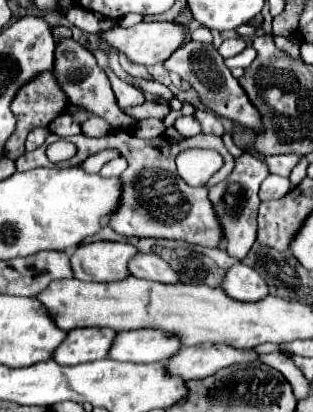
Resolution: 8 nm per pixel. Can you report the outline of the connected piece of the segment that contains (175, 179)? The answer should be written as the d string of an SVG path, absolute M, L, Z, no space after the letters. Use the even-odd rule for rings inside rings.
M114 129L106 133L104 137L76 137L78 155L72 161L66 163L50 163L46 157L46 145L32 153L24 153L16 159L16 171L28 171L34 167L78 167L82 161L86 161L90 155L96 155L104 149L116 149L120 155L128 161L126 171L120 175L122 181L122 195L120 203L114 213L106 217L108 227L112 227L120 235L136 235L136 237L160 237L160 239L180 239L194 245L204 247L218 247L222 243L222 231L218 231L218 221L214 219L214 209L208 199L208 189L214 183L220 183L220 179L226 179L234 167L234 157L226 151L224 143L216 135L196 135L192 139L182 139L178 143L172 143L166 135L154 137L154 139L140 139L132 131L120 131ZM188 147L208 147L216 149L224 157L222 169L204 185L204 187L190 187L186 181L176 173L174 157L188 149Z

